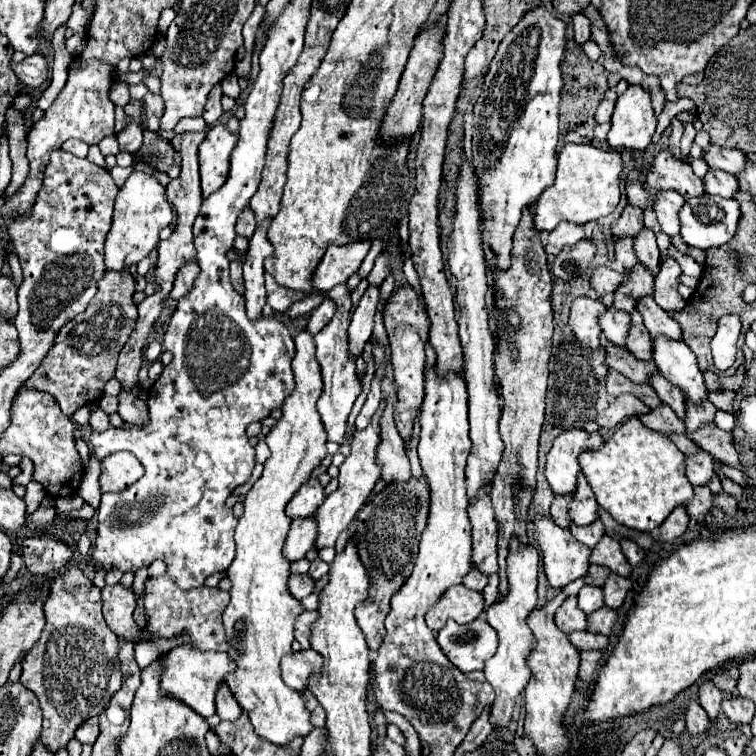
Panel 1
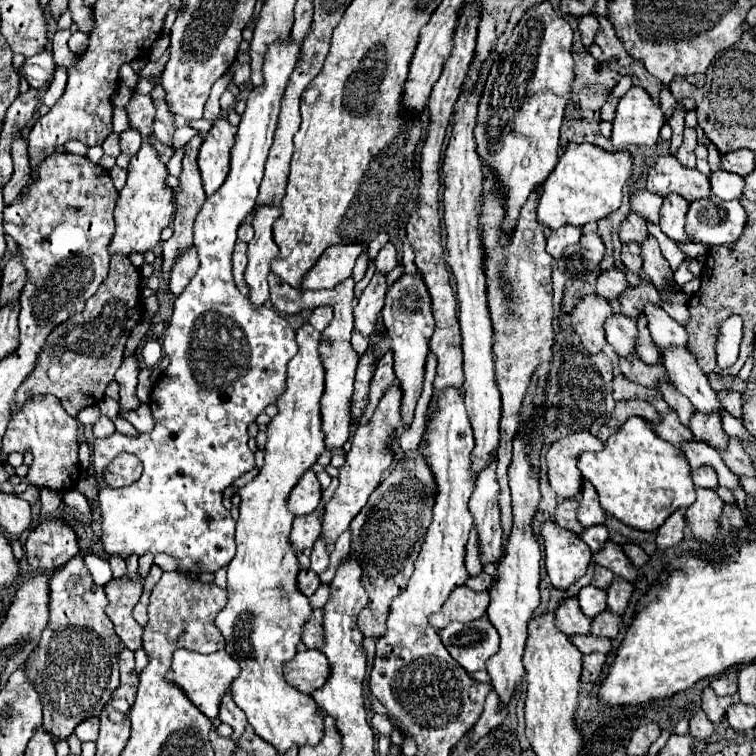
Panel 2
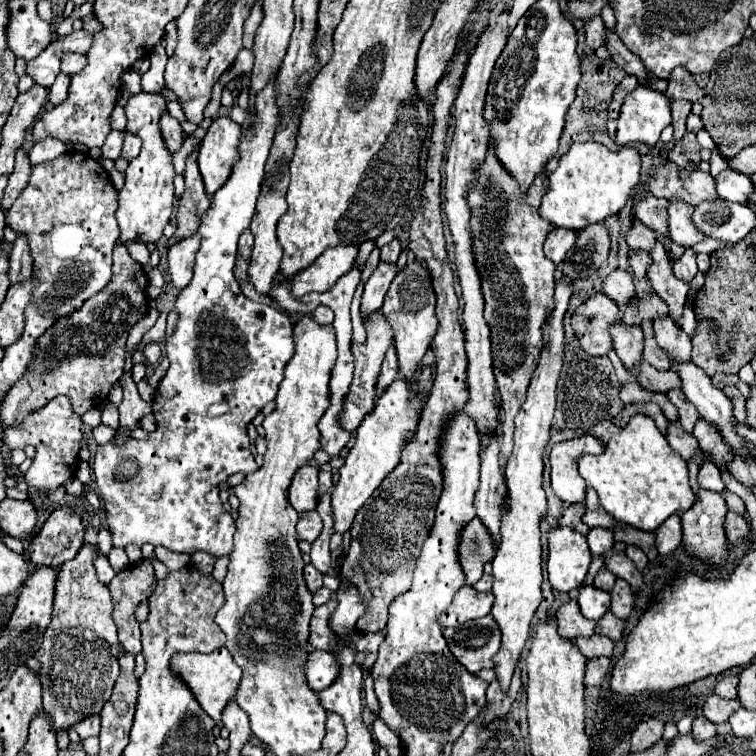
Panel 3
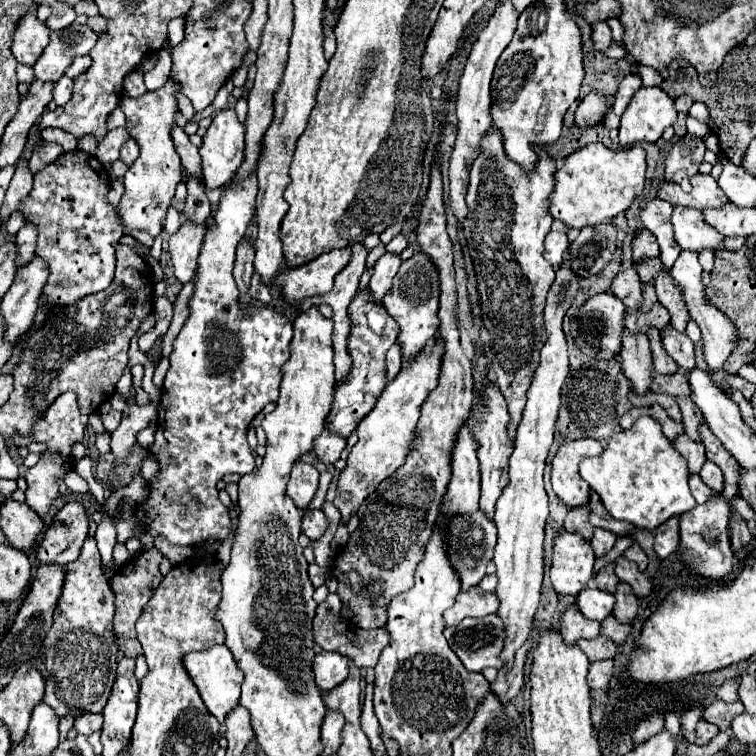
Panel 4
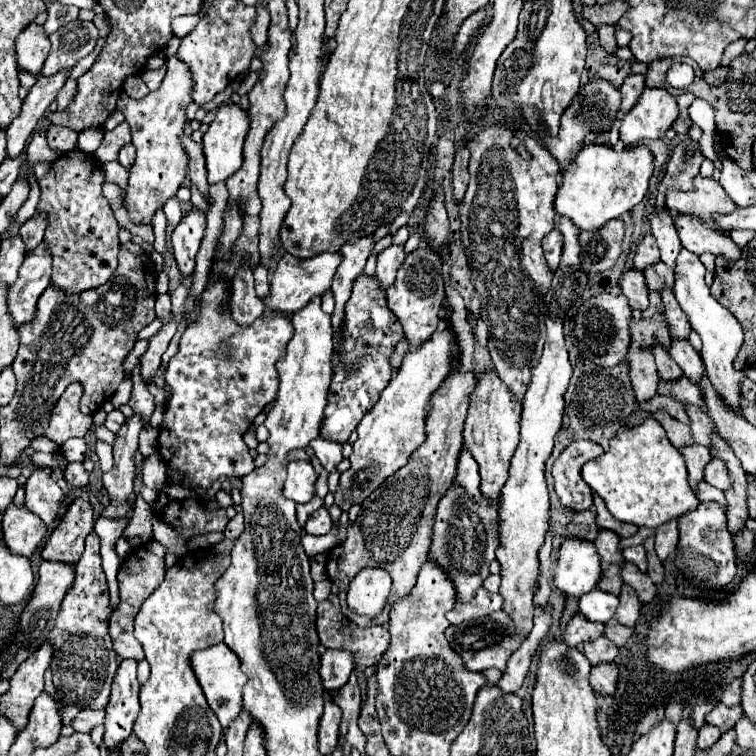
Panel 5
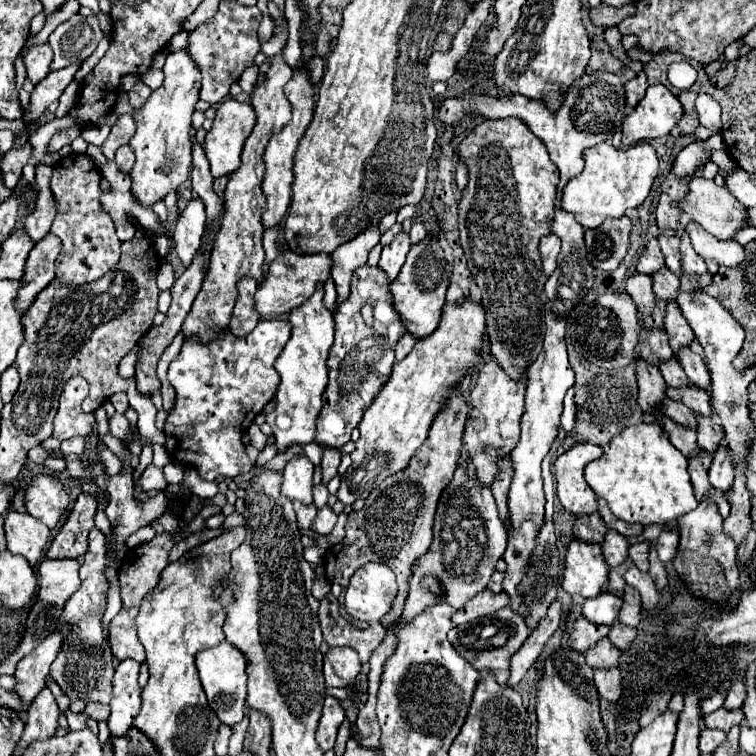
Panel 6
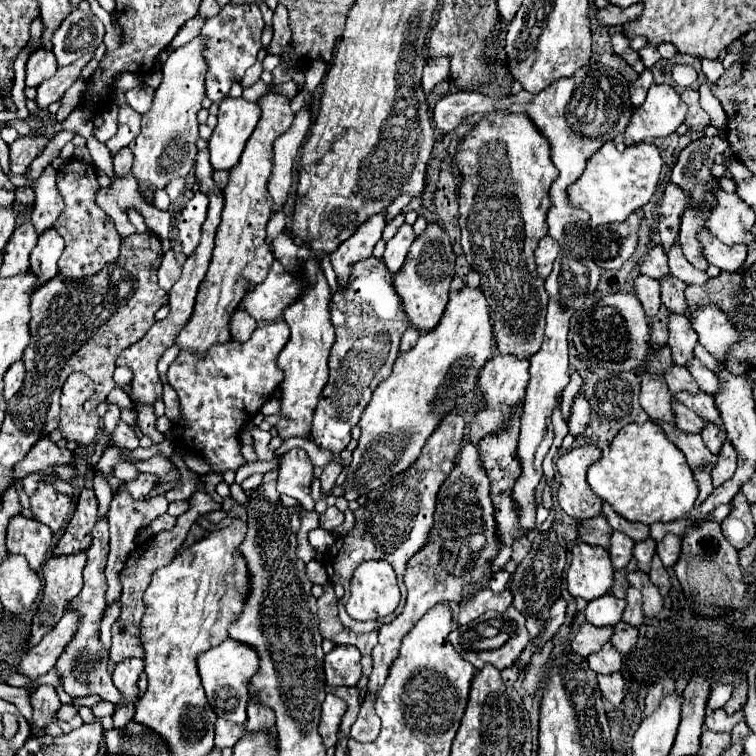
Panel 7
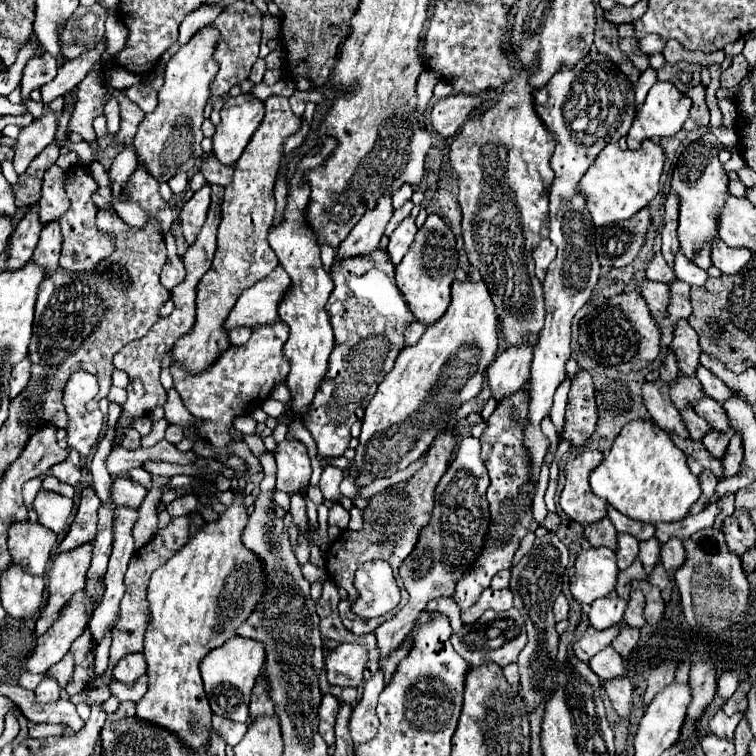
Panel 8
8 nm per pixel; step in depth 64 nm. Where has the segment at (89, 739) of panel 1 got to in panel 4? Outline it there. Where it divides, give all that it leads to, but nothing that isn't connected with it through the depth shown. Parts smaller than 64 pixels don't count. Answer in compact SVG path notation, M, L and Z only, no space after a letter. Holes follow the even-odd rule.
M84 714L84 716L78 716L76 722L74 722L74 728L78 730L78 734L90 736L92 732L102 728L102 714Z

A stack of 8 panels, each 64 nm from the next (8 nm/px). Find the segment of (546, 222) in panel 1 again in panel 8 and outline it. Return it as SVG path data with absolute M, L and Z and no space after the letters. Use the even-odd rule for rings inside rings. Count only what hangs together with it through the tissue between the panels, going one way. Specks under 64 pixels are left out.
M644 140L640 150L620 150L618 144L608 144L578 184L578 190L588 196L588 210L596 226L620 222L634 216L650 204L660 192L660 176L664 166L664 150L652 140Z

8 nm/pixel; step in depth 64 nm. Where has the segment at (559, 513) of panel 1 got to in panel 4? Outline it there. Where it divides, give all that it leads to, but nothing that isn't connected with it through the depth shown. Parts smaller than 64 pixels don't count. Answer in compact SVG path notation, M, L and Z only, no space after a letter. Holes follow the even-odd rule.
M572 508L564 520L564 528L568 532L578 532L584 540L590 540L594 534L594 526L590 524L590 508Z

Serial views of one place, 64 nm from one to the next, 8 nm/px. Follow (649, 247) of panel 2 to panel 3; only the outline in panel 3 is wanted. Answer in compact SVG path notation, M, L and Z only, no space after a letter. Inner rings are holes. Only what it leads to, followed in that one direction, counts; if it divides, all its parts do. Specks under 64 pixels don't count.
M656 242L656 248L650 256L652 256L654 264L648 270L648 280L654 288L654 292L668 304L670 318L680 326L680 318L684 314L684 304L686 304L686 296L688 296L688 284L678 280L672 274L672 264L660 242Z

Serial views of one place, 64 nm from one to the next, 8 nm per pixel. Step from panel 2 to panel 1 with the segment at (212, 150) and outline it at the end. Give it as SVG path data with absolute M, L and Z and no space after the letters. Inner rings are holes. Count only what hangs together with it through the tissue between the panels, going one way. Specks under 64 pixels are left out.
M216 124L210 128L204 142L200 144L198 160L200 160L200 182L204 198L216 192L226 182L230 170L230 152L236 140L238 136L232 134L226 124Z

